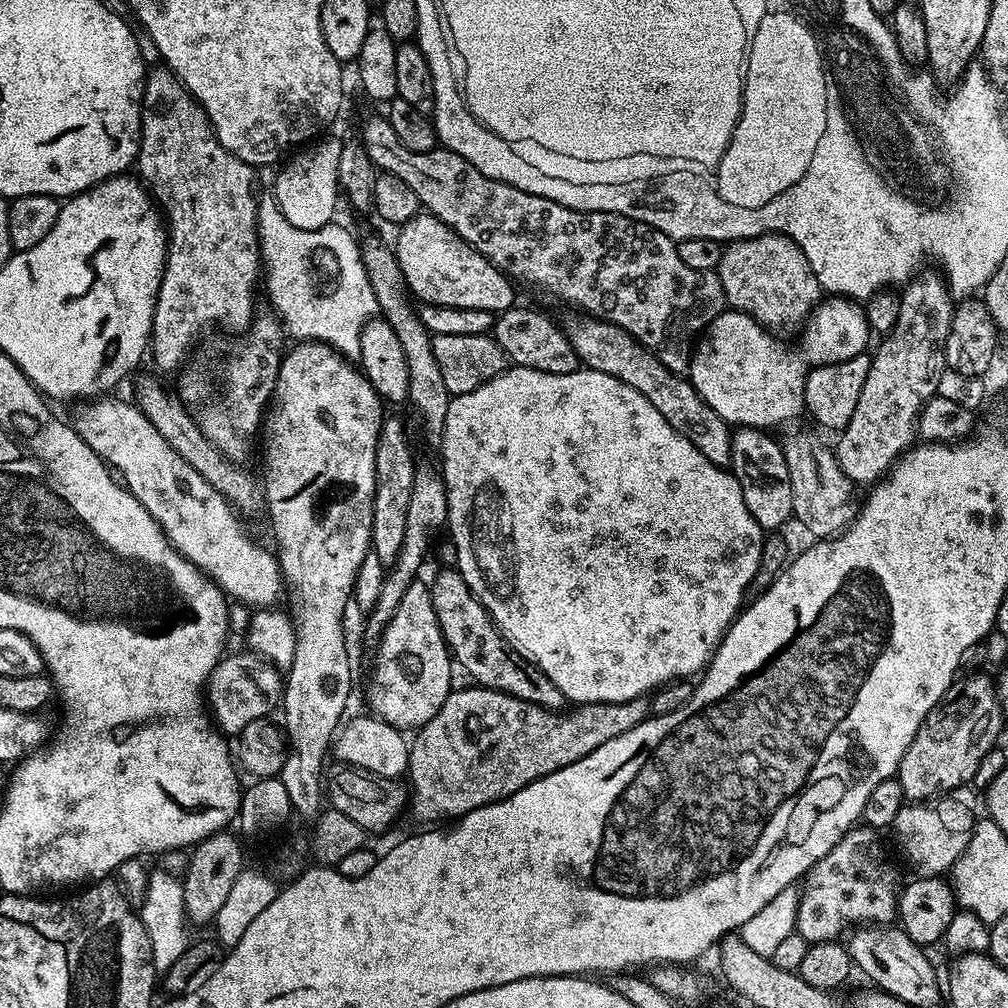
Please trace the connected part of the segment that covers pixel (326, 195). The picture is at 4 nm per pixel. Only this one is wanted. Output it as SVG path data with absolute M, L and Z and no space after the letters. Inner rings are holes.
M338 138L321 139L303 149L277 173L274 185L276 202L286 219L300 230L314 231L333 221L336 198L340 196L338 183L340 154L343 141ZM296 156L296 157L295 157Z

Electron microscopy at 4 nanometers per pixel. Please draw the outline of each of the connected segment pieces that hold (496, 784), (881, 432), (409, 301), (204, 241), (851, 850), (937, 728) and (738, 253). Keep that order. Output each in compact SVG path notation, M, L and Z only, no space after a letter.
M457 687L449 692L438 714L413 735L416 737L411 737L406 776L412 779L410 812L412 808L420 820L436 820L439 816L459 818L487 804L510 798L518 790L530 786L530 782L586 758L586 754L598 750L602 742L610 742L610 738L634 730L634 726L650 716L650 704L644 696L617 704L581 704L563 716L563 711L543 708L493 688L471 687Z
M923 272L907 281L904 289L908 289L903 290L900 297L901 310L897 321L892 328L887 329L885 336L888 337L874 351L872 365L866 374L866 383L862 386L862 394L858 394L858 406L854 406L853 417L839 433L840 441L834 444L836 461L857 485L875 485L908 451L917 435L916 418L920 414L920 408L931 396L937 395L942 374L946 369L944 347L947 346L948 331L951 329L954 300L943 275L935 276L932 272Z
M372 236L368 241L365 242L364 240L360 244L360 260L364 263L366 278L370 280L370 287L374 290L374 296L377 298L379 315L390 326L390 330L394 330L394 334L398 334L398 342L402 342L402 354L406 354L406 366L410 370L407 403L413 404L420 411L420 416L424 419L424 430L432 442L439 442L444 437L444 423L446 422L446 410L448 409L450 394L446 390L445 380L442 379L442 370L438 370L438 358L434 358L433 335L420 320L420 313L409 293L408 284L404 281L402 266L398 262L393 245L391 243L383 244L378 237Z
M159 66L160 68L156 68L147 73L146 79L144 81L144 102L140 106L140 153L136 155L135 167L137 169L140 168L140 173L138 173L139 179L143 181L145 185L149 189L155 190L157 188L160 191L160 196L164 199L164 204L168 207L168 216L166 212L166 231L168 234L168 256L164 260L164 277L162 278L162 282L160 283L160 289L158 290L158 294L156 295L156 309L154 310L154 318L152 319L152 338L150 341L150 356L153 356L154 359L157 360L160 364L176 364L179 365L181 361L185 359L186 353L193 347L192 344L192 332L196 332L199 330L203 324L221 324L224 328L240 328L236 330L244 330L247 329L248 325L252 323L254 319L254 311L252 312L252 291L256 288L256 275L258 277L262 272L262 263L260 256L260 248L259 248L259 238L256 233L256 208L257 208L257 197L258 197L258 185L257 185L257 173L254 171L253 165L246 163L244 160L239 160L234 154L230 154L226 150L226 146L222 146L222 142L218 142L218 138L216 137L216 131L212 129L212 124L208 120L208 116L204 112L203 106L193 98L192 95L188 92L187 88L184 87L184 83L177 78L171 68L167 66Z
M867 826L853 827L851 832L837 842L834 850L830 850L830 854L826 854L826 858L817 862L808 871L808 875L803 877L802 887L799 889L795 931L802 938L806 938L809 944L836 940L853 926L888 926L897 919L902 879L900 880L887 850L880 845L876 836L879 835Z
M963 676L953 682L944 697L932 707L918 734L914 734L914 742L910 742L906 754L900 759L898 779L909 801L928 802L955 788L971 785L980 763L987 758L988 751L995 746L996 739L1000 736L1005 713L1000 707L998 688L993 677L991 680L988 676Z
M767 232L763 236L755 236L749 240L733 240L725 247L720 259L718 275L722 282L725 301L735 311L753 316L759 324L763 324L769 330L792 328L795 324L803 325L812 315L812 309L822 299L822 289L806 254L790 237L779 232Z

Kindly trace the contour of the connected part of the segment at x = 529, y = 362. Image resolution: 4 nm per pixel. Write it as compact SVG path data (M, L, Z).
M513 306L507 312L499 313L494 320L494 339L505 357L513 365L542 370L546 374L579 372L582 367L580 355L568 341L567 331L563 327L560 329L550 317L520 307Z

